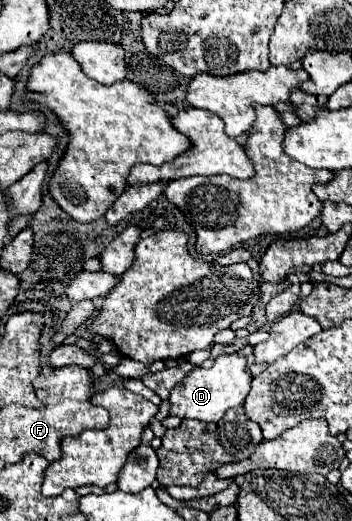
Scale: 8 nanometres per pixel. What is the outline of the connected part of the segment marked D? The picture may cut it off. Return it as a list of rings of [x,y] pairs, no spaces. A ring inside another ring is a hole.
[[[225,354],[219,356],[211,368],[195,368],[189,376],[185,376],[183,382],[179,382],[171,396],[171,416],[179,416],[179,418],[195,418],[195,420],[203,420],[203,422],[219,422],[223,418],[223,414],[229,408],[235,406],[243,406],[247,394],[249,394],[249,386],[253,382],[253,376],[247,368],[247,360],[239,354]]]

